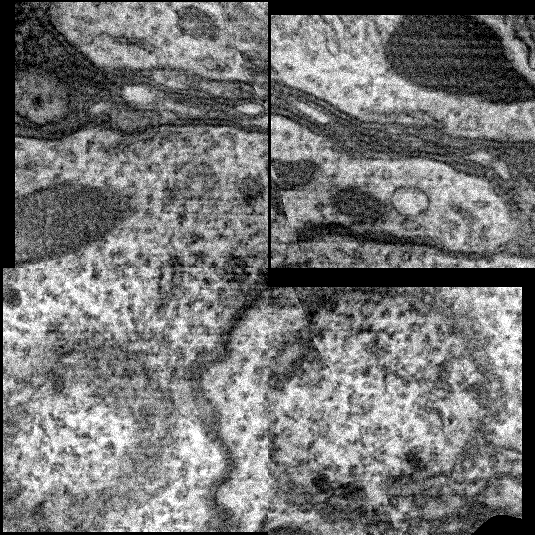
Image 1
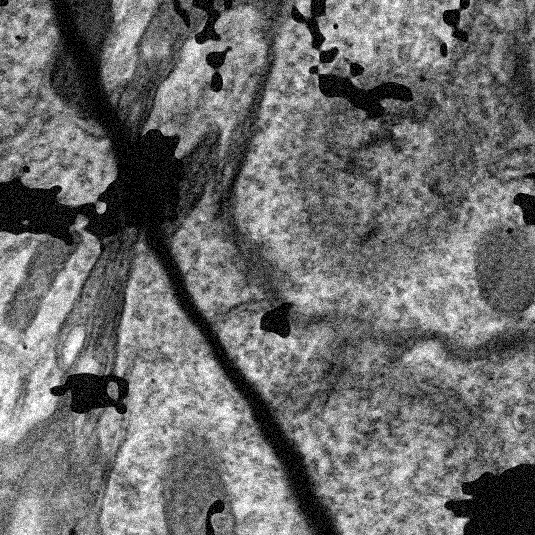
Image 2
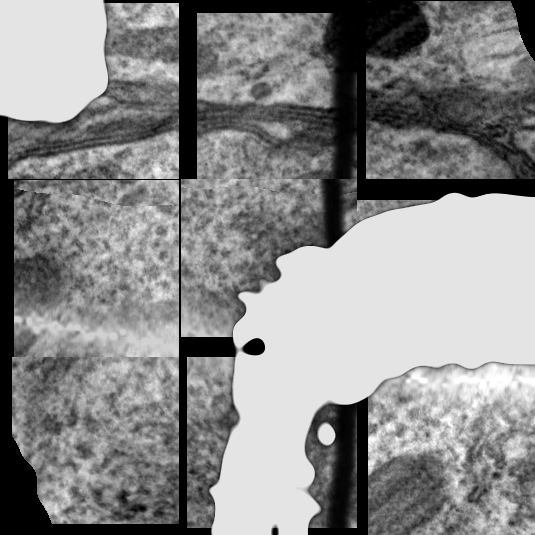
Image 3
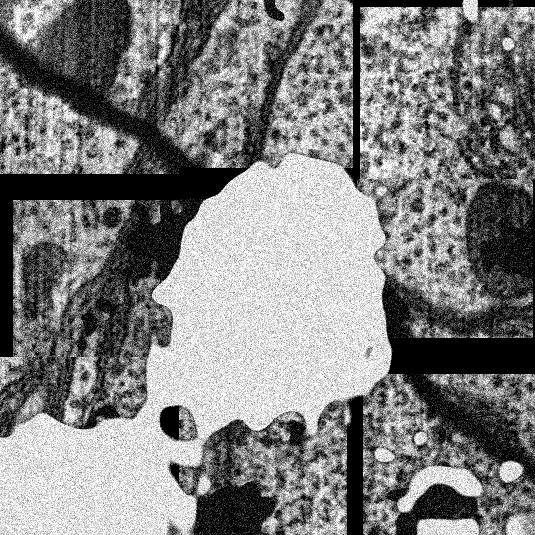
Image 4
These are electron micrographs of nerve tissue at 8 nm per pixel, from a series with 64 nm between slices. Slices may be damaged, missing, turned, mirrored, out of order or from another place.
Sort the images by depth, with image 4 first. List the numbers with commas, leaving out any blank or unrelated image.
4, 3, 2, 1

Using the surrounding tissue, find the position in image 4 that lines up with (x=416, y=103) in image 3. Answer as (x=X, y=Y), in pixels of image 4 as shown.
(x=180, y=27)

